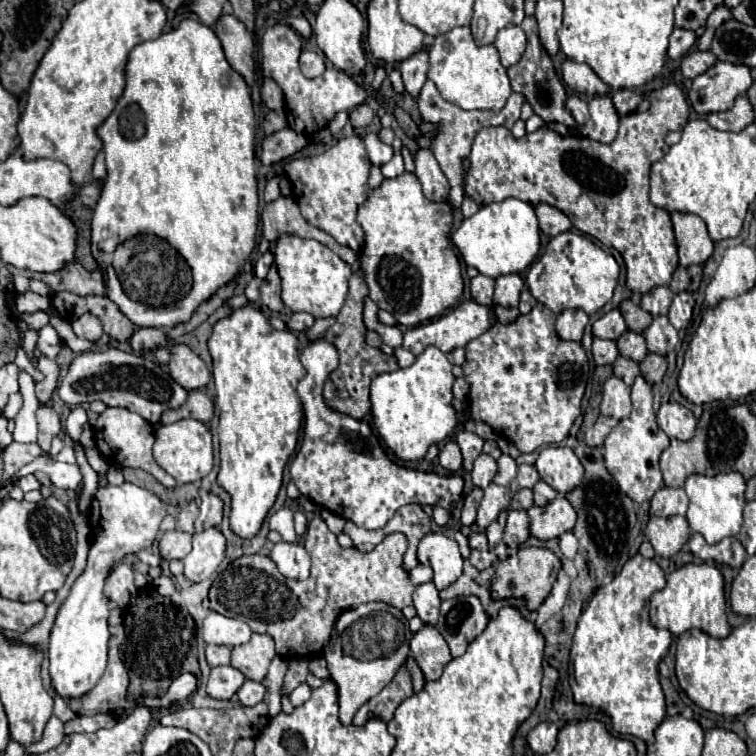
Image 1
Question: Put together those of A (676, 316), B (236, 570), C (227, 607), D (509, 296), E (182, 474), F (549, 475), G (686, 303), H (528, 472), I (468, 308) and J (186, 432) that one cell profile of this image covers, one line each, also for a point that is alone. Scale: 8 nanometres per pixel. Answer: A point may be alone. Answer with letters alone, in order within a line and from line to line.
A G
B C
D
E J
F
H
I

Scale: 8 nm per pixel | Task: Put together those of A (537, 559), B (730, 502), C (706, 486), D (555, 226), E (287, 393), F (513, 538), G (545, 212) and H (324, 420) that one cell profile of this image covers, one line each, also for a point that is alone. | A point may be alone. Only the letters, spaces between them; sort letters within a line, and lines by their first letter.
A
B C
D G
E
F
H

